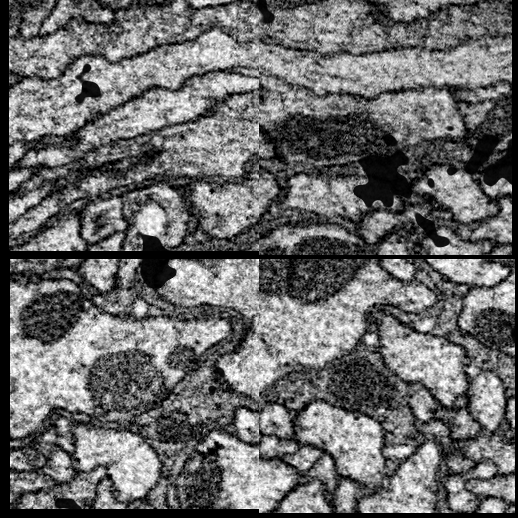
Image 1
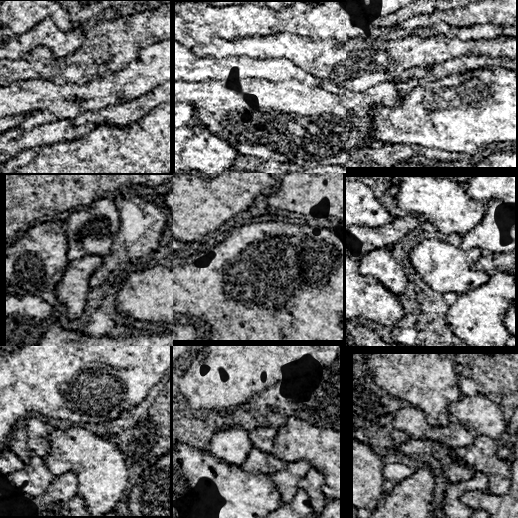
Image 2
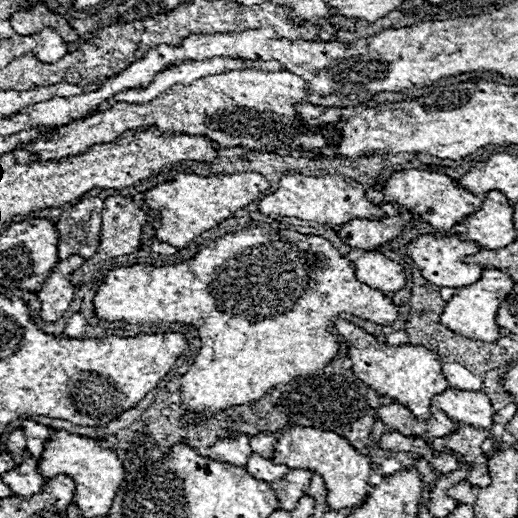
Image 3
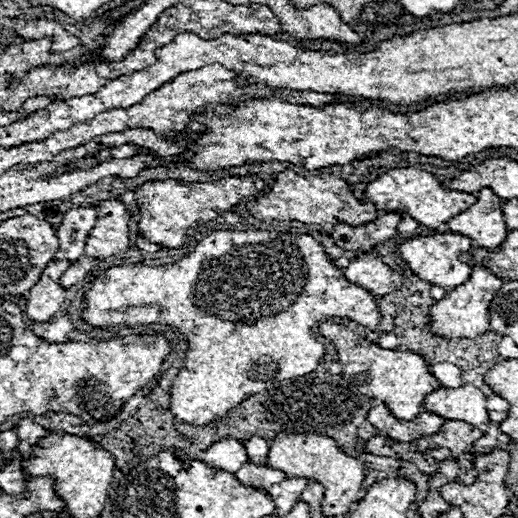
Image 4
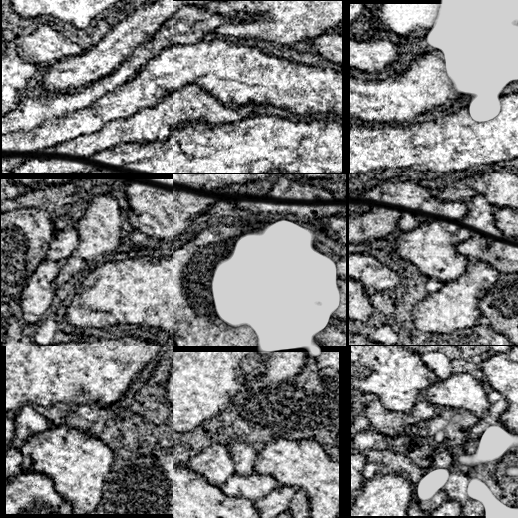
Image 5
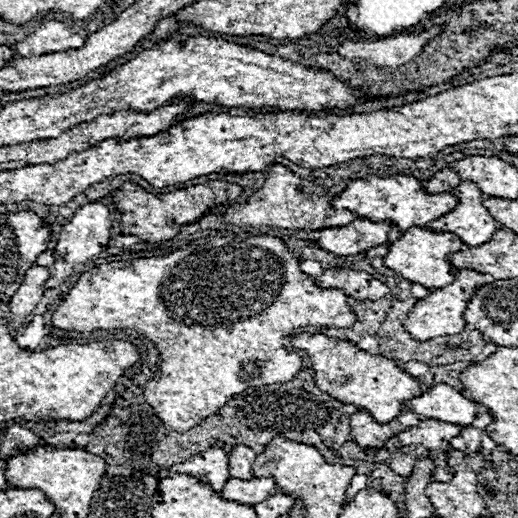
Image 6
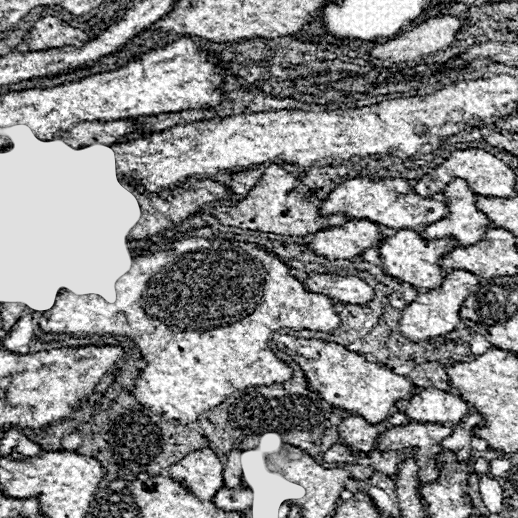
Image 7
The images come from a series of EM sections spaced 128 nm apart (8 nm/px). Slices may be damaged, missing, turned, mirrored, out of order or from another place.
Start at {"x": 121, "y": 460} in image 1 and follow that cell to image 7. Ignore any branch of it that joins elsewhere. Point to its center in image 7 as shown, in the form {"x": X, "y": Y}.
{"x": 63, "y": 482}

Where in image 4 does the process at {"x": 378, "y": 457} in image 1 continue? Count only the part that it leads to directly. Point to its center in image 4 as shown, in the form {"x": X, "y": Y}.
{"x": 314, "y": 456}

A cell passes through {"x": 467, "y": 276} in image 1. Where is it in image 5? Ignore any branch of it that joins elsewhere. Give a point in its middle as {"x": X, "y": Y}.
{"x": 432, "y": 248}

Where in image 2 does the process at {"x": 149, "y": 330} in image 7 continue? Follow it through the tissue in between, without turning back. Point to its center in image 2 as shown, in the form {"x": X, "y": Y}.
{"x": 275, "y": 294}

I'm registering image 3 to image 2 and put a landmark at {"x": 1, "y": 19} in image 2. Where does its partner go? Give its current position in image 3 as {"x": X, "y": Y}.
{"x": 4, "y": 19}

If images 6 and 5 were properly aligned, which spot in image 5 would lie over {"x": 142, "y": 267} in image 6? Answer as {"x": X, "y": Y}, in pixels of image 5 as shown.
{"x": 145, "y": 262}

